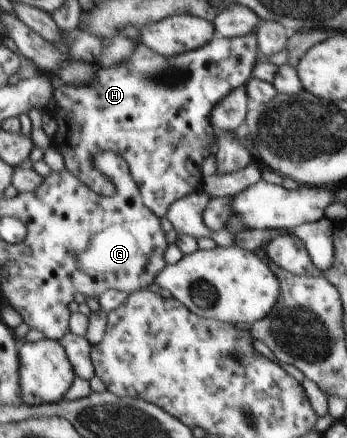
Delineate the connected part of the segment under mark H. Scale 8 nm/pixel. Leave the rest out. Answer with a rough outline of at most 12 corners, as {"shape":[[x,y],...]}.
{"shape":[[255,31],[169,58],[140,44],[54,92],[51,143],[95,192],[128,162],[161,218],[201,188],[214,109]]}

